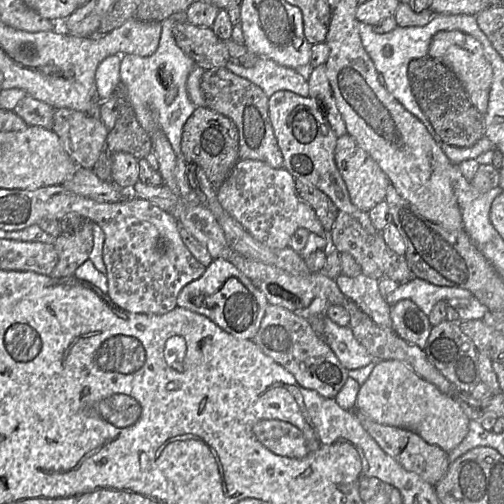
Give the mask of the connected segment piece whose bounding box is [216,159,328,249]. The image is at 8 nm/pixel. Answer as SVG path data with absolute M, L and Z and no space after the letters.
M239 159L216 190L216 197L222 208L255 240L270 248L287 247L291 236L299 228L328 237L313 208L298 197L295 178L284 167L272 168L259 160Z

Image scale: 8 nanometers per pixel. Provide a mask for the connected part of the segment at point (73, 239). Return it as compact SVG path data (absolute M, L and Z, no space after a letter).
M86 220L79 231L60 234L54 242L58 262L50 276L63 278L74 276L75 270L89 259L93 248L93 223Z

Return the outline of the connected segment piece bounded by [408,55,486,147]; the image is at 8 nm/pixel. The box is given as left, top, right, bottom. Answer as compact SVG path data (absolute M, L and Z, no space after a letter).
M429 55L414 59L408 66L413 95L443 143L471 147L485 137L484 115L473 105L456 74Z

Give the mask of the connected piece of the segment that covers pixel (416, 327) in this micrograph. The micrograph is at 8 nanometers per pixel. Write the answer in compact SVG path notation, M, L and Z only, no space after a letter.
M404 299L390 305L391 330L401 339L423 349L432 325L428 315L411 300Z

